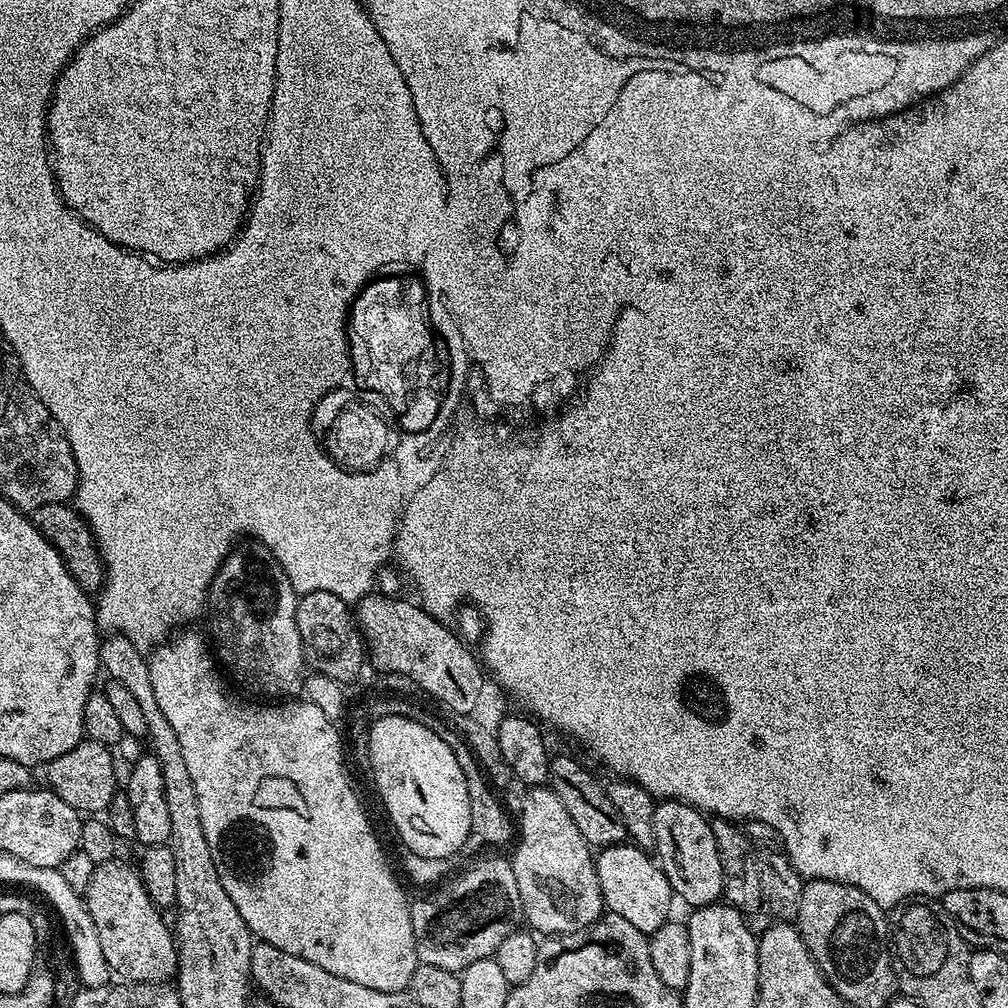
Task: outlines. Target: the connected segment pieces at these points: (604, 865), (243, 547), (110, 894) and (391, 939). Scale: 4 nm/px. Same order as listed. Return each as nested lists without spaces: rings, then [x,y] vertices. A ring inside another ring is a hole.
[[[631,842],[616,844],[613,848],[599,849],[594,863],[607,911],[626,918],[630,926],[638,926],[645,934],[656,932],[658,926],[667,922],[674,893],[659,863],[645,849],[637,848]]]
[[[259,542],[237,543],[220,563],[212,585],[208,587],[206,617],[208,616],[208,628],[212,631],[210,644],[214,649],[215,659],[232,671],[233,678],[242,687],[249,688],[260,696],[296,698],[304,691],[306,661],[304,643],[296,625],[297,599],[298,593],[292,589],[292,584],[272,551]]]
[[[113,862],[110,864],[98,864],[96,865],[96,873],[90,878],[86,889],[86,903],[88,906],[88,913],[90,918],[94,922],[94,926],[98,930],[98,942],[102,942],[102,954],[106,954],[106,962],[108,963],[109,969],[113,973],[116,972],[120,975],[120,978],[123,978],[125,981],[136,981],[142,984],[164,984],[165,982],[171,981],[172,976],[175,977],[178,972],[178,940],[174,935],[173,929],[170,927],[169,921],[168,924],[163,920],[161,909],[157,908],[153,904],[151,898],[146,894],[144,889],[144,883],[140,881],[140,873],[135,867],[127,868],[126,865],[120,864],[121,862]]]
[[[182,636],[165,642],[151,653],[148,660],[148,669],[150,670],[150,682],[154,682],[154,695],[158,697],[158,706],[162,706],[162,714],[166,714],[166,722],[174,726],[174,734],[178,734],[178,742],[182,742],[182,755],[186,757],[186,767],[190,770],[190,778],[194,778],[194,790],[198,790],[198,810],[202,810],[202,830],[206,830],[206,842],[210,842],[210,854],[214,854],[214,866],[218,866],[218,878],[222,878],[222,886],[226,886],[226,894],[238,906],[238,914],[248,923],[248,928],[261,941],[280,947],[288,954],[297,955],[298,958],[304,958],[307,962],[312,962],[315,966],[320,966],[323,970],[328,970],[330,974],[337,975],[340,978],[349,979],[350,982],[358,982],[359,985],[373,988],[374,990],[398,992],[405,990],[411,985],[412,975],[417,966],[416,943],[412,933],[412,909],[410,907],[409,897],[404,897],[404,892],[400,889],[400,884],[396,881],[396,876],[392,873],[392,868],[388,865],[388,860],[384,857],[384,852],[380,849],[380,844],[376,841],[376,836],[372,833],[372,828],[368,825],[368,816],[364,813],[364,808],[360,805],[360,800],[356,797],[356,792],[352,789],[352,784],[348,781],[348,776],[344,773],[344,752],[340,749],[340,736],[336,733],[337,725],[329,721],[325,714],[322,714],[318,706],[302,702],[272,702],[269,708],[247,708],[244,704],[235,704],[230,697],[224,693],[224,684],[220,681],[220,676],[216,673],[218,669],[217,661],[210,651],[209,645],[204,644],[196,636]]]

